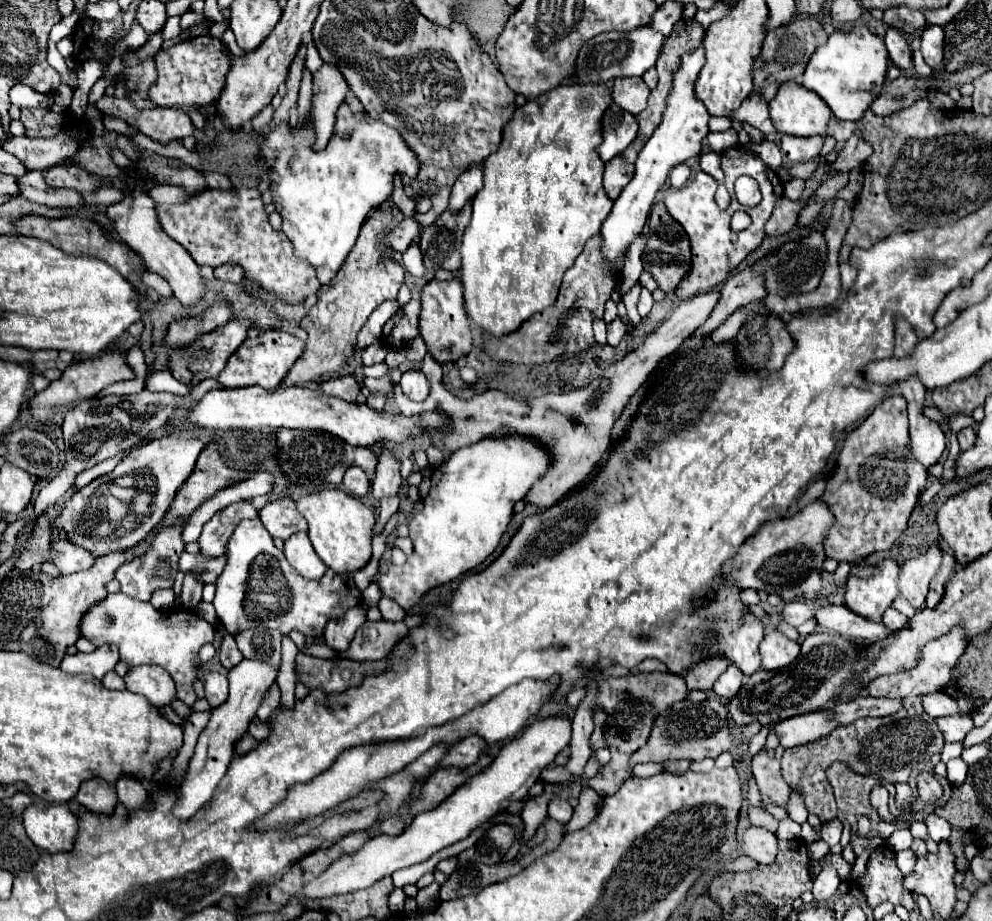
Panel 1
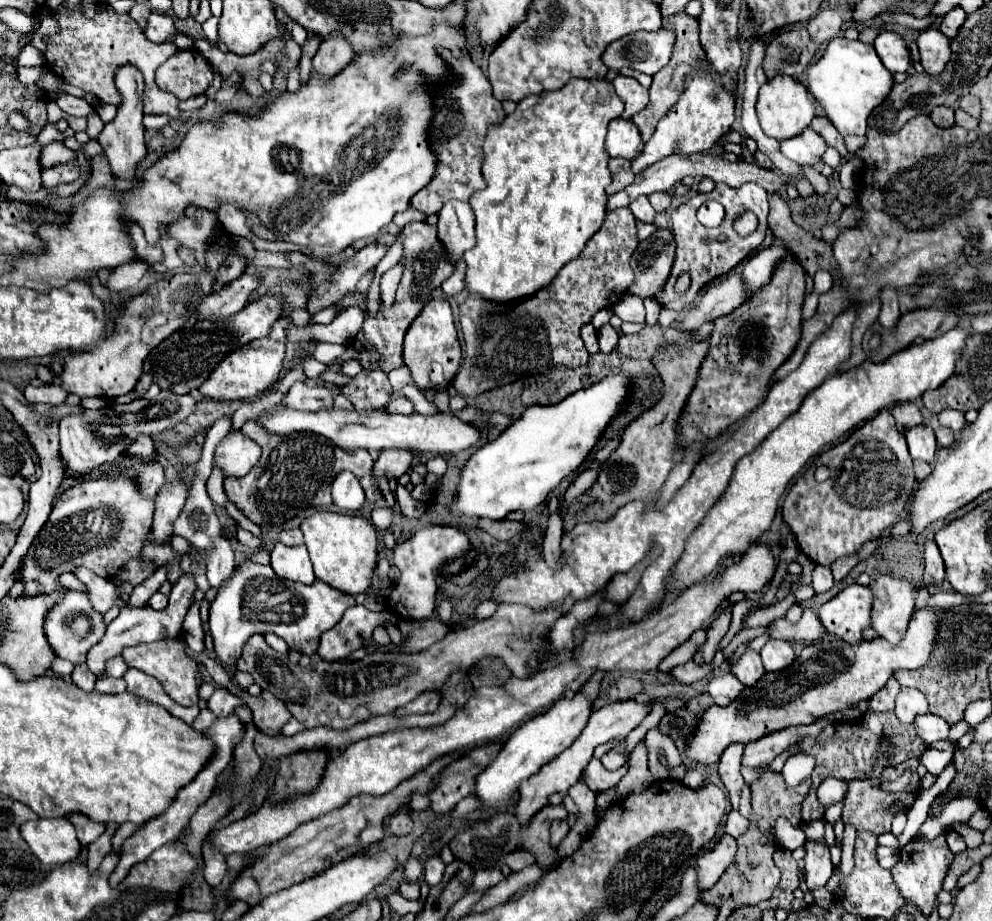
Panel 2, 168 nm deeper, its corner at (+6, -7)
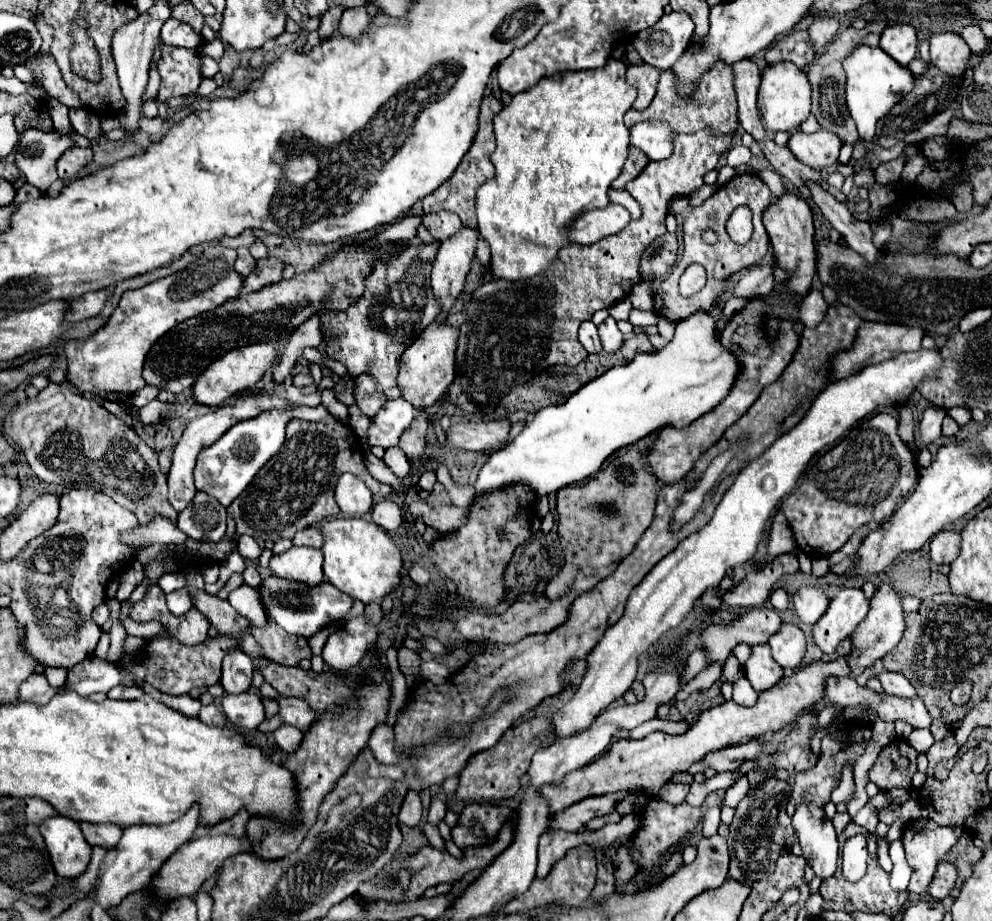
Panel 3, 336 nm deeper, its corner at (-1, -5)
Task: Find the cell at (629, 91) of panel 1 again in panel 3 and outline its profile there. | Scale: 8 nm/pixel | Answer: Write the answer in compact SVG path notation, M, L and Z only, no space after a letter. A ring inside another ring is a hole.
M641 62L641 64L629 64L627 68L627 82L637 86L639 94L633 102L633 108L635 110L645 110L655 92L657 92L657 84L659 84L659 78L661 78L661 70L655 68L655 66L649 66L647 62Z

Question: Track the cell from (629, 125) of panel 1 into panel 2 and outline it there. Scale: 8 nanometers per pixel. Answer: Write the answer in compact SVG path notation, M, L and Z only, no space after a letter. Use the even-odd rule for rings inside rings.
M622 118L612 120L606 136L606 152L610 158L620 156L626 160L634 160L642 152L642 140L636 124Z

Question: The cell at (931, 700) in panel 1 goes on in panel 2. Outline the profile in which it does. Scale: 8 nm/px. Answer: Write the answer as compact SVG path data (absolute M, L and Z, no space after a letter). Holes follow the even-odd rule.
M902 688L896 698L896 716L904 724L912 724L916 716L928 712L928 702L920 690L914 688Z

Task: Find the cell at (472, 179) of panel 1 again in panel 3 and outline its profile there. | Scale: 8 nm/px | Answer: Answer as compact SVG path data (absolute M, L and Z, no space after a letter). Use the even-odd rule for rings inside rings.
M463 228L453 238L441 242L431 270L431 288L433 296L439 302L439 316L435 318L437 324L443 324L447 320L451 306L463 292L465 276L475 256L475 248L477 232L471 228Z

